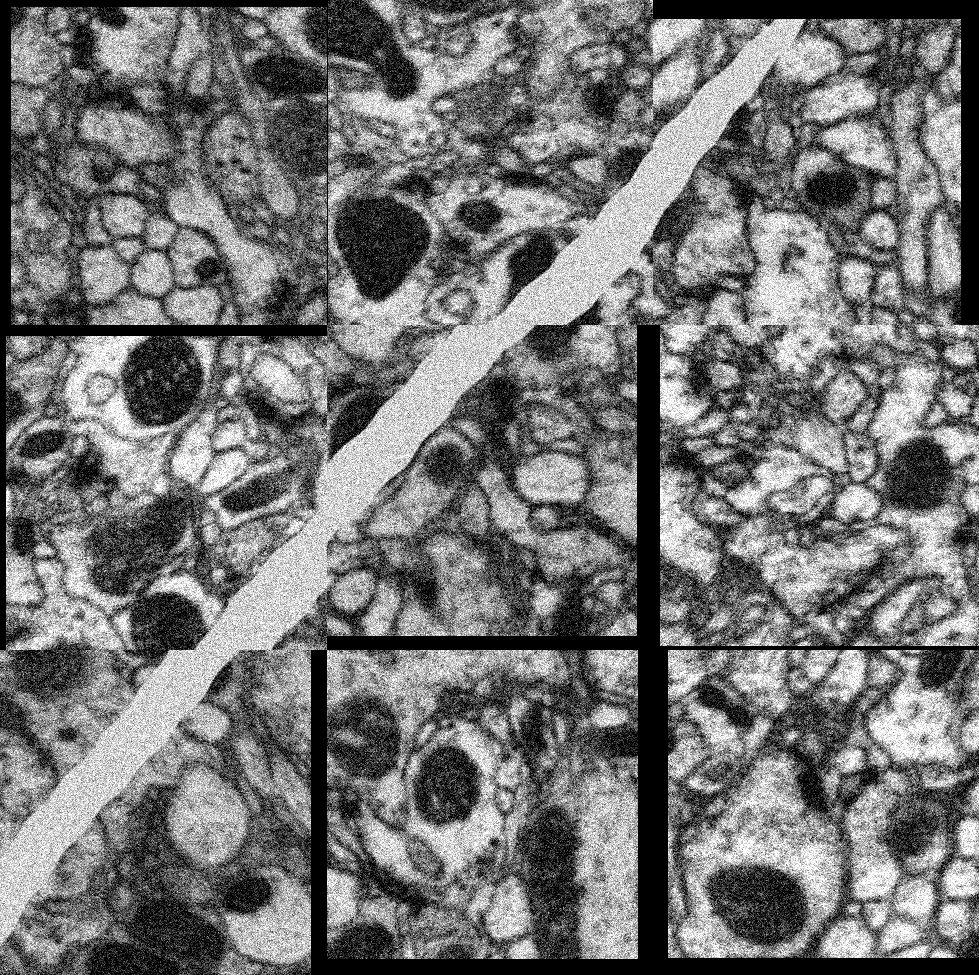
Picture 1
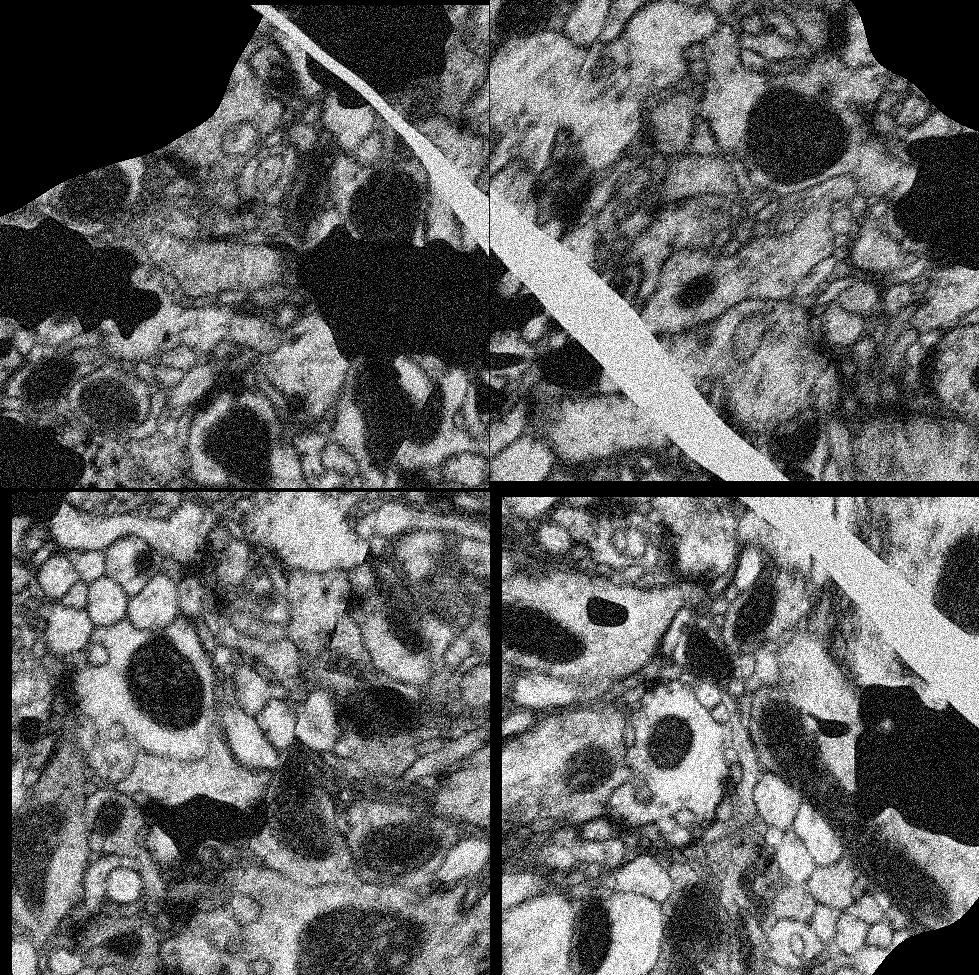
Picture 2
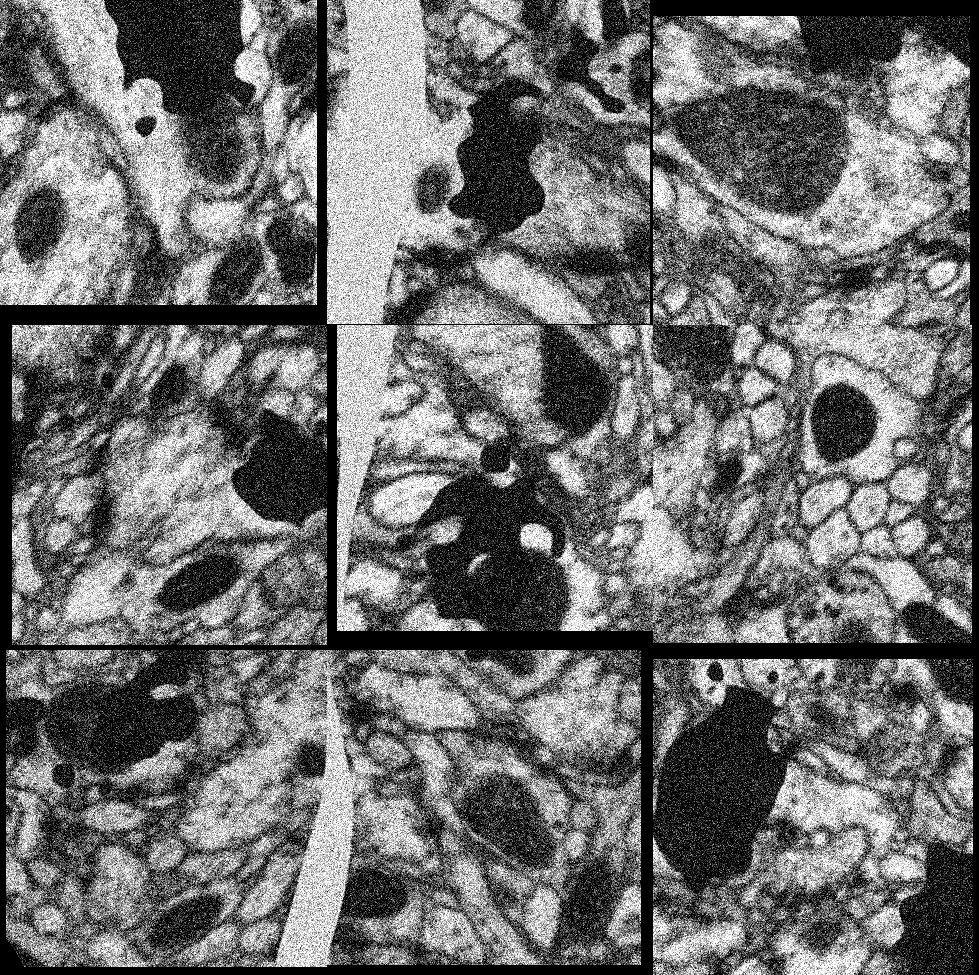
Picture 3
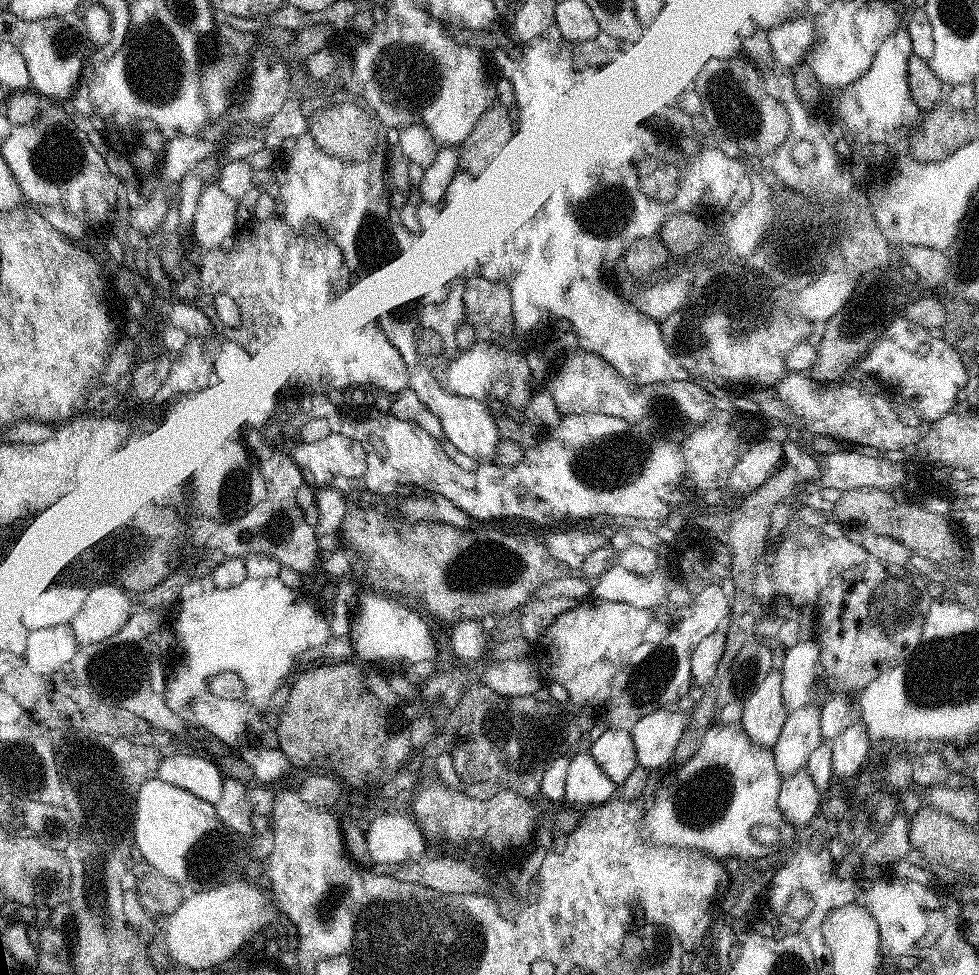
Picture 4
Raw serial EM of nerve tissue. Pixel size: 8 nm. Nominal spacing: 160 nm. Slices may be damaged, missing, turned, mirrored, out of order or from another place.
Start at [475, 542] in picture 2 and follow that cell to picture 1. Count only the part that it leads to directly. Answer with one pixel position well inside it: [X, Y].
[475, 515]

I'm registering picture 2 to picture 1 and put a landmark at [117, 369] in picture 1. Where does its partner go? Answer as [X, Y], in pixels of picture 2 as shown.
[124, 703]

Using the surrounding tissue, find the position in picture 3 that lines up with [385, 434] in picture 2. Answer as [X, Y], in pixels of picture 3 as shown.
[541, 619]

